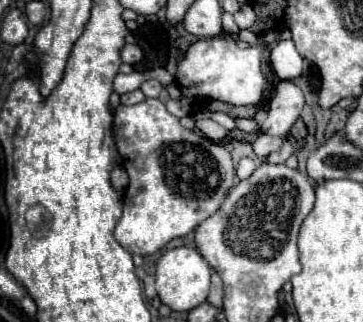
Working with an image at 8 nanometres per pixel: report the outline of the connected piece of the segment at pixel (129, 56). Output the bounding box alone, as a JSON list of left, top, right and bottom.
[122,44,142,64]

